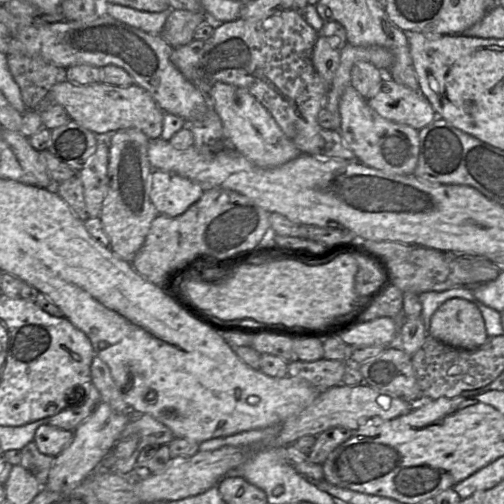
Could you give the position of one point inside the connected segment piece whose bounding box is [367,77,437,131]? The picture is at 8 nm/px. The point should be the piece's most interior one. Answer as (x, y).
(397, 103)

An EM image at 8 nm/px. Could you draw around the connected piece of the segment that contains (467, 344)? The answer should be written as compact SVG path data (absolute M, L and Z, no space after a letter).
M461 298L450 299L435 311L428 335L464 350L475 350L488 339L479 308Z

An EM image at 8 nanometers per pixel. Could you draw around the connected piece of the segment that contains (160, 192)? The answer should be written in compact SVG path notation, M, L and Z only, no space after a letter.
M153 170L150 176L149 196L159 215L183 214L203 193L200 185L172 172Z

